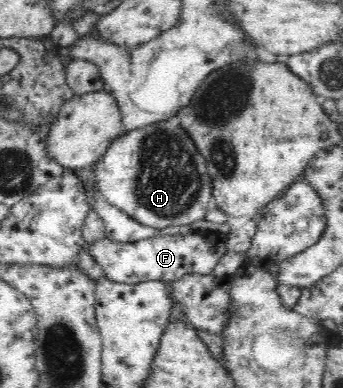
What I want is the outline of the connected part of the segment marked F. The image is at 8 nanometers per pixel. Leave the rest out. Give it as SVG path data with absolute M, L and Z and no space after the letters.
M168 232L135 243L119 243L105 238L89 245L89 252L103 269L103 276L116 283L137 284L147 280L172 282L188 274L212 274L227 251L228 233L192 232L183 236Z

